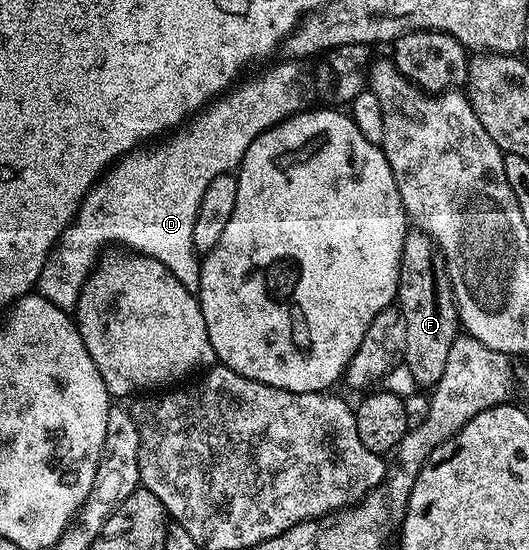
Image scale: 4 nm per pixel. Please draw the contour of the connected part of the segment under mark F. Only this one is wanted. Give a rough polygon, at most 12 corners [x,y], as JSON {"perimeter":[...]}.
{"perimeter":[[409,231],[400,259],[403,363],[417,389],[446,370],[462,325],[432,237]]}

